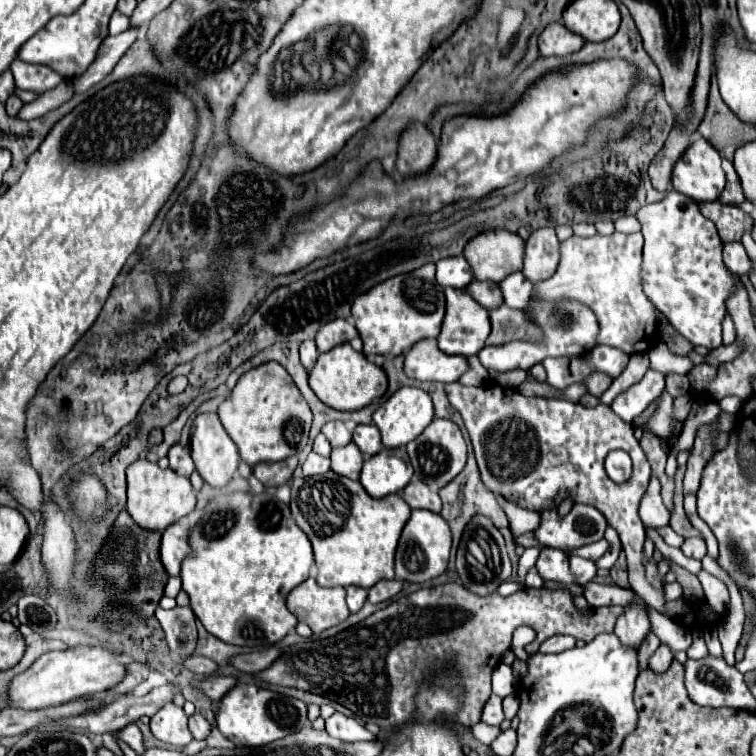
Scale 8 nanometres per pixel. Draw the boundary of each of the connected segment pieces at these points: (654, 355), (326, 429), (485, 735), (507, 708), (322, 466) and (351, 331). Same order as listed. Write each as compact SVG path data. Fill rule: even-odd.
M664 341L656 343L648 351L648 355L650 355L650 367L656 371L662 371L662 373L684 373L684 375L688 375L694 369L694 363L690 357L672 355Z
M330 421L322 427L322 433L328 437L328 441L332 443L332 447L340 447L340 445L348 445L352 441L352 433L346 429L346 425L342 421Z
M482 721L476 723L476 725L472 725L470 731L472 731L473 736L478 739L480 743L484 743L484 745L490 745L490 743L496 739L496 735L500 733L498 727L486 725L486 723L482 723Z
M512 693L512 695L508 695L506 699L504 699L504 715L506 715L506 719L514 719L516 717L516 711L518 711L518 705L520 705L520 701L518 701L518 697Z
M310 453L308 459L302 463L302 471L304 475L318 475L318 473L326 473L330 469L330 459L322 457L318 453Z
M334 319L332 323L326 323L316 333L316 345L318 345L320 353L326 353L326 351L334 349L336 345L352 341L354 337L358 337L358 331L352 323L348 323L346 319Z

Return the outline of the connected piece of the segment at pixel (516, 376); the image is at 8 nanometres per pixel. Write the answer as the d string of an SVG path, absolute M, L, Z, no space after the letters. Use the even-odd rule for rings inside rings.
M508 371L504 375L492 375L490 373L490 377L496 383L500 383L502 387L518 387L518 385L522 385L530 377L530 373L528 371Z

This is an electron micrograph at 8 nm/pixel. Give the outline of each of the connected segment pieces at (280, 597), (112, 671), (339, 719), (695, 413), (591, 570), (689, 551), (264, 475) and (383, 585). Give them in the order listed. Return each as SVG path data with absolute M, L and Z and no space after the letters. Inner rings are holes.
M230 493L214 497L206 515L192 529L190 545L194 553L182 563L182 587L190 597L190 607L208 633L230 645L272 645L286 637L298 619L286 607L286 595L310 577L314 565L312 545L306 533L296 525L288 505L280 503L270 493Z
M72 647L64 651L50 651L44 653L40 659L36 659L36 663L30 669L12 679L6 703L8 707L42 711L64 705L72 699L112 689L118 681L122 681L122 677L124 677L124 665L116 661L116 653L104 647Z
M334 713L332 717L326 719L326 731L334 739L340 741L372 741L374 735L362 727L356 719L346 717L344 713Z
M694 401L690 415L684 421L684 429L680 433L680 439L676 441L676 447L680 451L686 451L694 445L694 437L700 425L714 423L720 415L720 407L716 401Z
M572 555L569 557L570 571L574 574L576 578L575 583L577 585L583 586L594 579L596 575L596 563L590 561L590 559L582 559L582 557L576 557Z
M690 537L682 543L682 553L692 559L702 559L706 555L706 543L702 537Z
M288 457L280 463L258 463L254 467L254 475L266 485L266 487L278 487L286 483L294 469L298 467L298 457Z
M398 579L378 581L378 583L368 591L368 601L374 603L374 605L378 605L378 603L384 603L384 601L396 597L400 591L402 591L402 581L398 581Z

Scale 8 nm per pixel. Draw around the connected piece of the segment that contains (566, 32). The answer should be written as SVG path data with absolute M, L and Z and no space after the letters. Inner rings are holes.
M552 23L548 25L542 35L538 37L538 47L544 57L556 55L556 57L566 57L584 47L584 39L570 29L566 29L562 23Z

